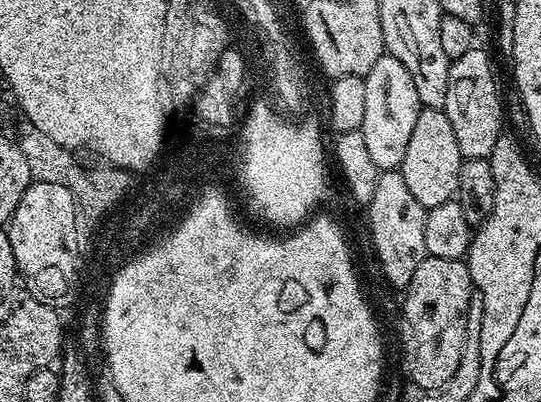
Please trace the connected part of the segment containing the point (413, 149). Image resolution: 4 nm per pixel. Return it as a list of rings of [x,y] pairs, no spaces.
[[[421,109],[418,120],[414,120],[410,144],[406,144],[406,156],[398,168],[414,200],[425,208],[453,201],[458,194],[461,161],[458,140],[454,140],[454,128],[450,128],[450,120],[443,110]]]

